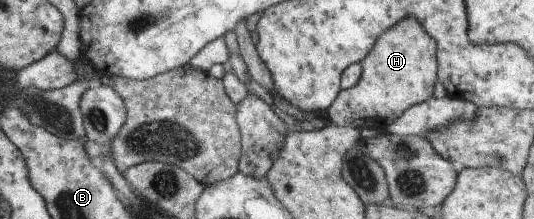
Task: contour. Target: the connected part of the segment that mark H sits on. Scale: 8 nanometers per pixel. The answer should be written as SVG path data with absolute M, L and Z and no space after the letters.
M406 18L396 23L392 29L381 35L377 45L361 61L363 74L358 85L341 90L337 101L329 107L325 115L337 126L352 126L359 129L371 127L377 128L380 133L386 131L406 108L432 98L432 87L437 81L436 53L437 43L416 18Z

